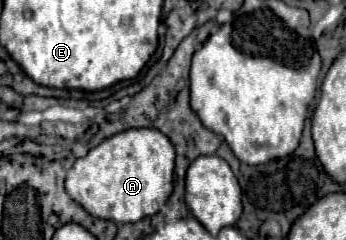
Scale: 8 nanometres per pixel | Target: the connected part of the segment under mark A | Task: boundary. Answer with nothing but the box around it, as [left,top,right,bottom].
[66,128,176,224]

